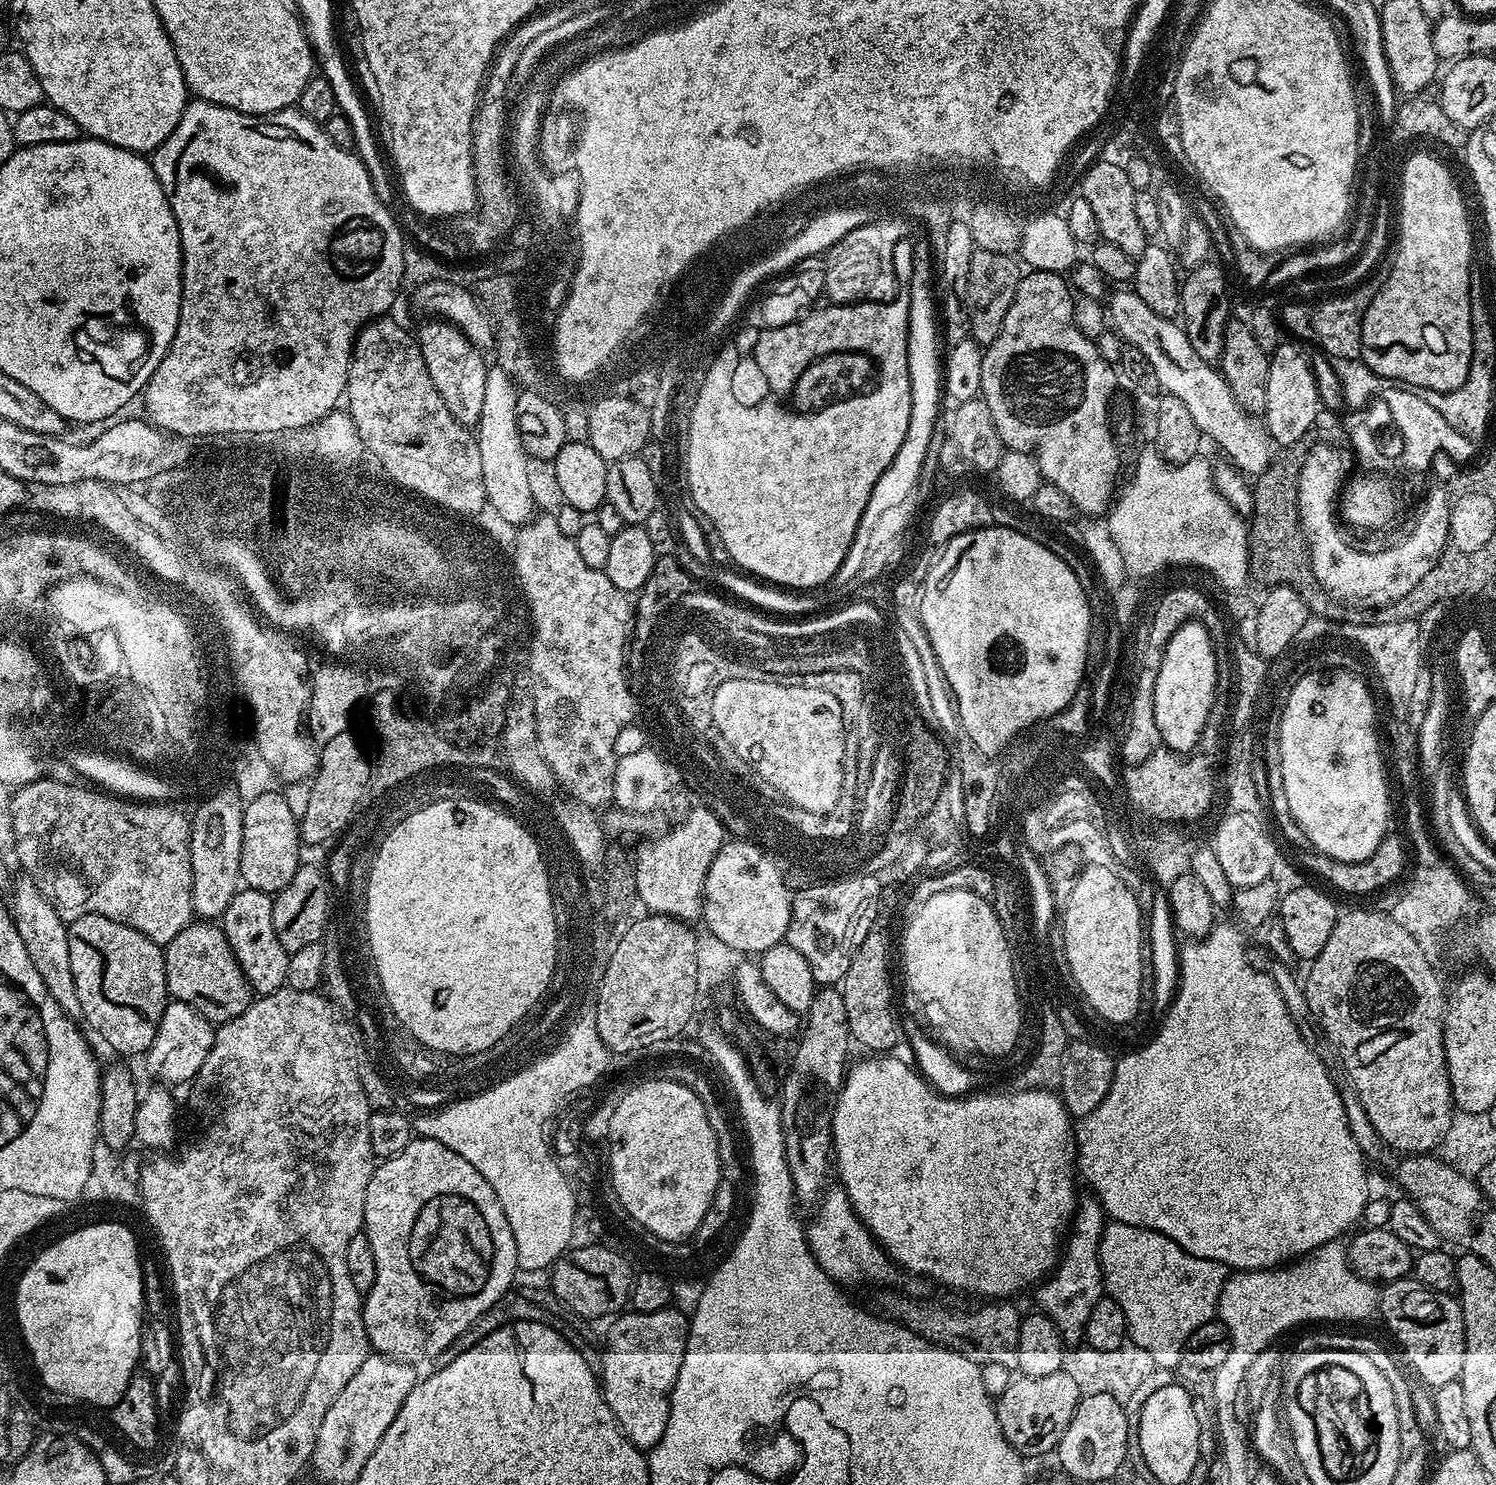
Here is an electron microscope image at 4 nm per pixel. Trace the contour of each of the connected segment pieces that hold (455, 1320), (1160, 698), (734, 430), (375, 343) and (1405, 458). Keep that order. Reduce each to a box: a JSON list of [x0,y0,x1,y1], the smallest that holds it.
[[362,1138,518,1362],[1152,622,1218,753],[683,294,911,590],[346,318,488,512],[1380,386,1478,472]]

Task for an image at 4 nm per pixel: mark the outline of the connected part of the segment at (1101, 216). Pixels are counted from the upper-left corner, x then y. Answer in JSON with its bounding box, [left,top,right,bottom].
[1079,159,1150,258]

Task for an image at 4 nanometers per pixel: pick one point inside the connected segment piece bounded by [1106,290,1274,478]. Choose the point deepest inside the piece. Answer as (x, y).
(1198, 385)

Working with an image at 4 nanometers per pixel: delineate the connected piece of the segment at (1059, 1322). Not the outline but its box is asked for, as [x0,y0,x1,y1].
[1038,1198,1106,1346]

